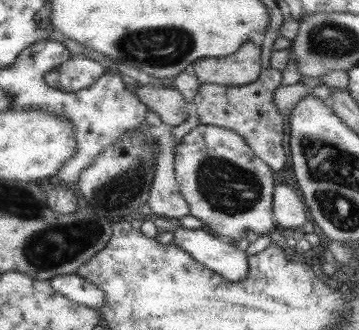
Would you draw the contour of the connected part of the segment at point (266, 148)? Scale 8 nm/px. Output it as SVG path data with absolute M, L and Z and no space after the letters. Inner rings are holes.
M271 66L262 69L253 83L240 86L222 86L215 84L199 84L197 94L193 98L193 111L202 125L220 126L222 129L233 130L239 134L252 149L260 161L263 161L273 172L280 171L285 165L283 151L283 116L277 112L273 102L273 91L282 81L282 71L275 71Z

